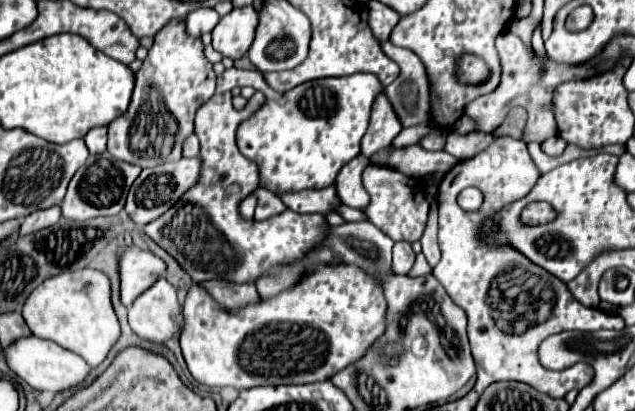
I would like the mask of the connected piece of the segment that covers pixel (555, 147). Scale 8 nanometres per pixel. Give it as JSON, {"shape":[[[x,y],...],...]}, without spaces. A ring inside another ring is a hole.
{"shape":[[[554,135],[554,137],[550,137],[550,139],[546,139],[546,141],[542,143],[542,151],[548,153],[548,155],[552,155],[552,157],[558,157],[558,155],[564,153],[566,145],[568,145],[568,143],[566,143],[564,139],[560,139],[558,135]]]}

